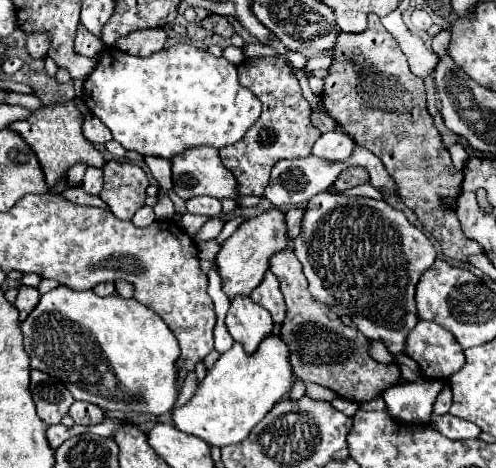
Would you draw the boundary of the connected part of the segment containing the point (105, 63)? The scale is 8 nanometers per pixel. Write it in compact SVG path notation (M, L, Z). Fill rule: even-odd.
M176 44L148 58L122 54L110 46L84 82L82 98L126 150L160 158L172 158L194 146L234 144L262 114L262 102L238 84L236 66L190 44Z

